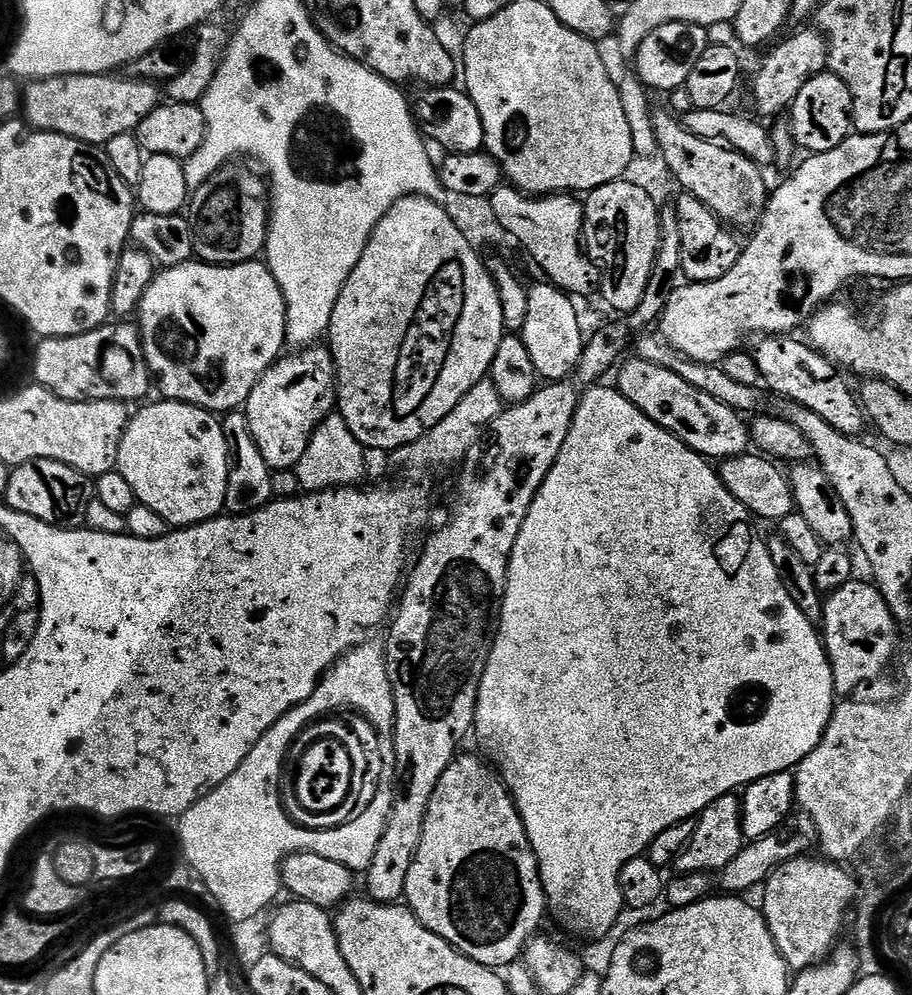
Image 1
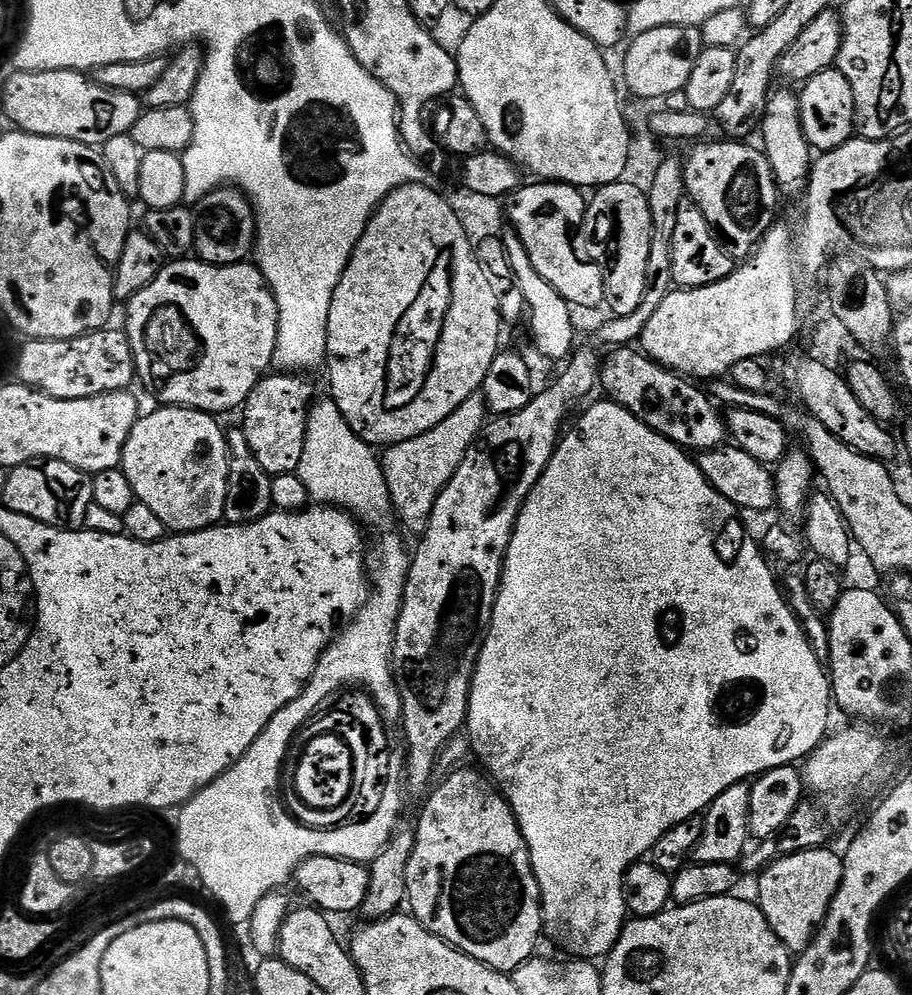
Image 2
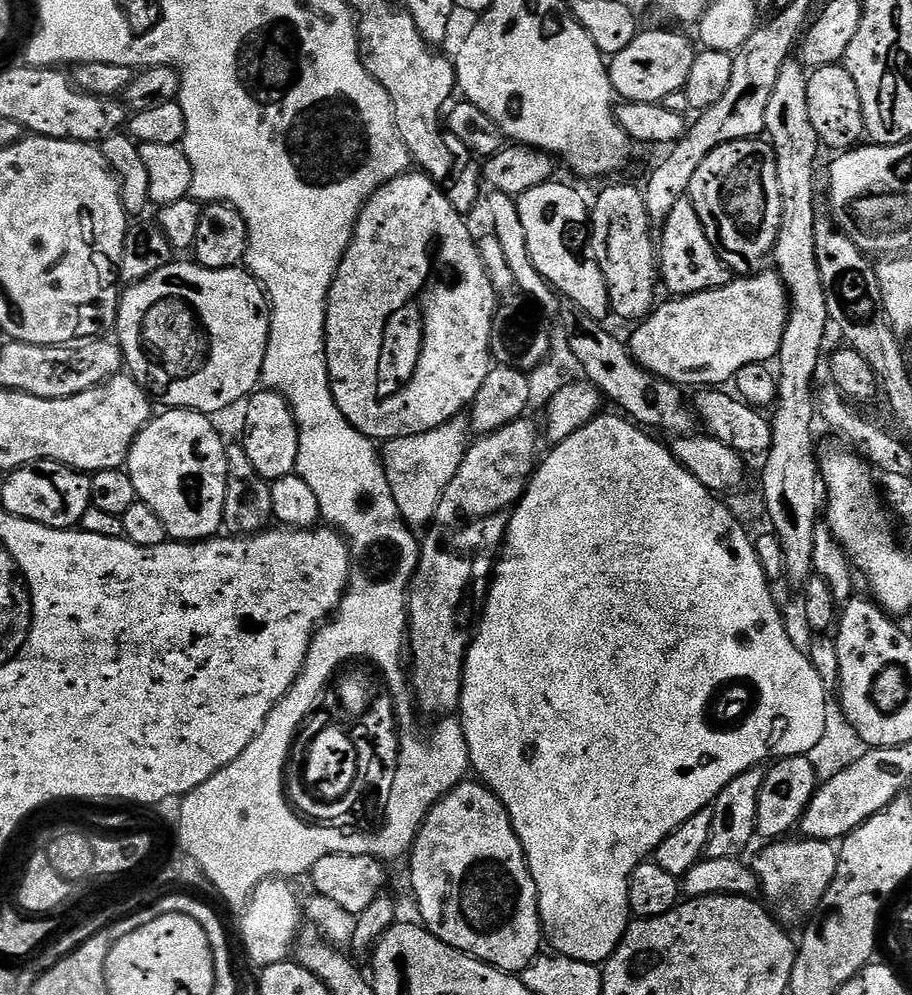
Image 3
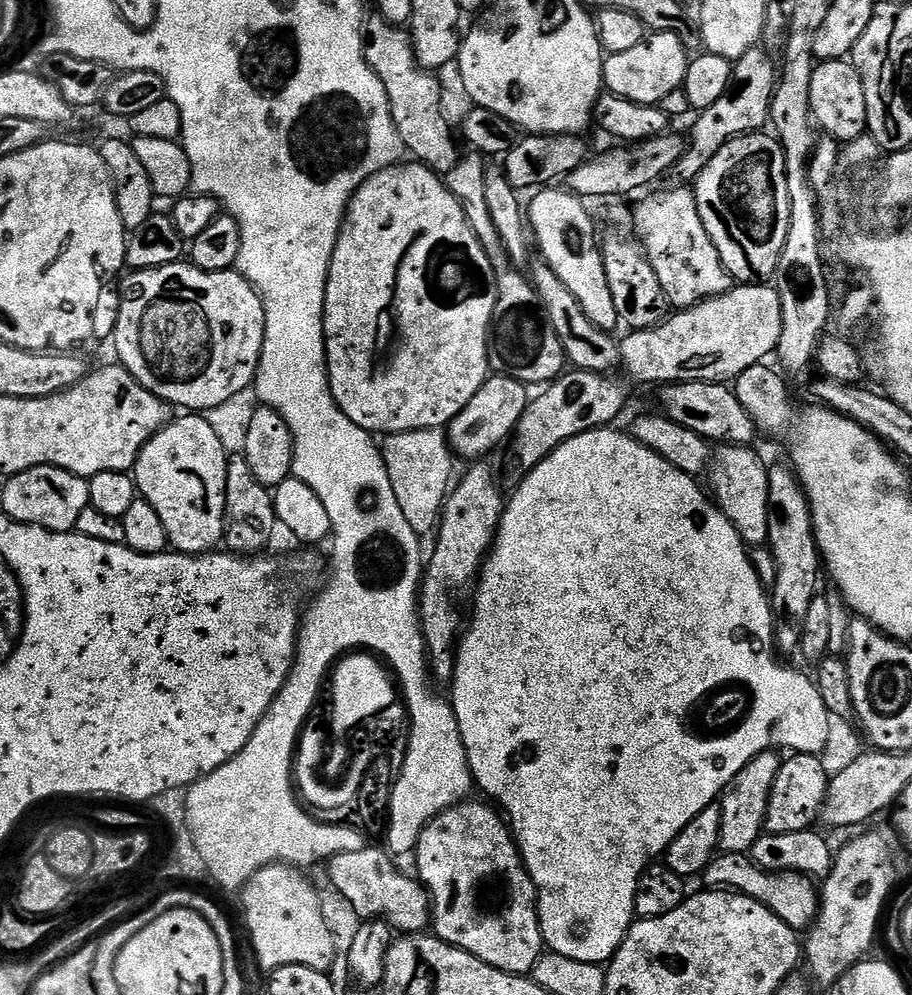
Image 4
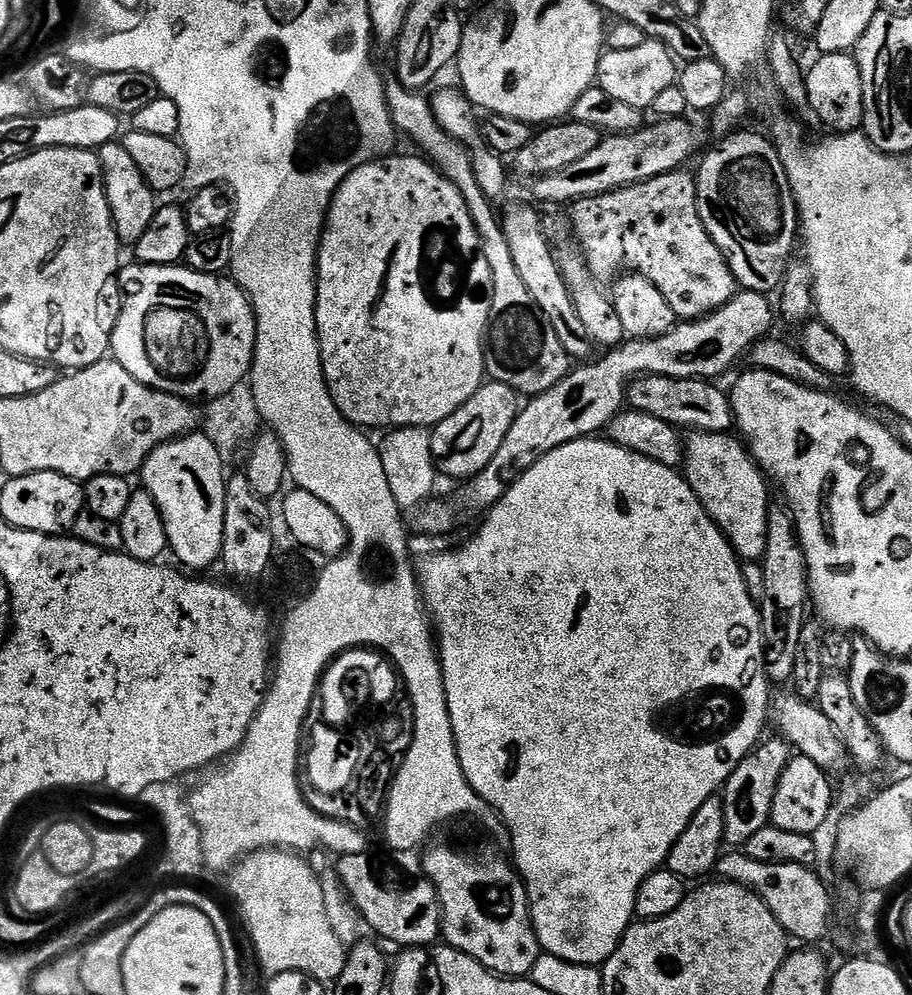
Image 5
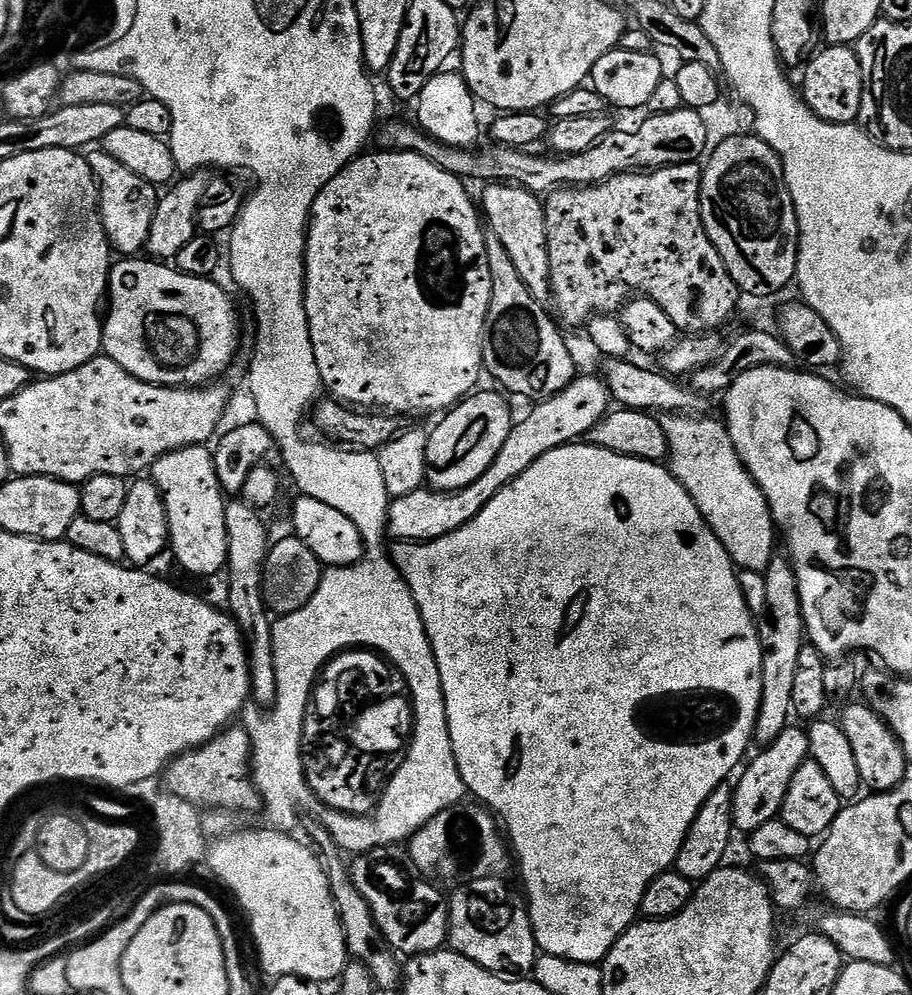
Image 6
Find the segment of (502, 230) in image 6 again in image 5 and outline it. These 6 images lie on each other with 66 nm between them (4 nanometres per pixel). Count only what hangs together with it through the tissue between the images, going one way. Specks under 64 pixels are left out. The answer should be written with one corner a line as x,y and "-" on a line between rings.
512,204
502,212
506,243
510,245
514,267
522,277
522,283
530,290
534,302
542,306
542,314
550,318
550,326
554,326
554,334
558,334
558,342
562,342
569,357
576,359
577,356
580,359
577,361
587,361
591,357
588,355
594,350
594,343
586,334
586,326
582,326
582,318
578,318
576,304
572,300
568,283
564,281
561,261
558,262
552,257
552,248
548,245
544,224
540,221
539,214
531,208
533,205
528,204

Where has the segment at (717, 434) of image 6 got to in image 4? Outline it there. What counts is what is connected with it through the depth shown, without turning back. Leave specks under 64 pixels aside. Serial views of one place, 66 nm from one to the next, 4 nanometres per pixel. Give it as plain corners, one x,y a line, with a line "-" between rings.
729,444
715,449
710,465
710,477
712,476
711,495
714,497
714,503
717,508
730,518
730,522
738,530
738,534
744,539
744,543
749,546
755,544
768,544
768,469
767,463
760,461
760,456
748,446
738,444

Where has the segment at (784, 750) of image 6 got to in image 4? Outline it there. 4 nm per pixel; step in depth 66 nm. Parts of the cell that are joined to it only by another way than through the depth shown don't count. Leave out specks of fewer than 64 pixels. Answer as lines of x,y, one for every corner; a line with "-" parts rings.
773,750
758,754
734,778
724,790
722,799
719,801
722,810
722,830
720,831
721,853
742,852
751,853
754,842
765,831
764,819
770,802
770,790
774,786
774,778
778,778
778,770
782,763
779,751

